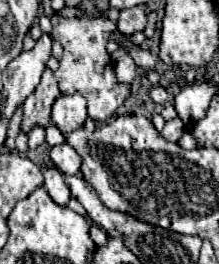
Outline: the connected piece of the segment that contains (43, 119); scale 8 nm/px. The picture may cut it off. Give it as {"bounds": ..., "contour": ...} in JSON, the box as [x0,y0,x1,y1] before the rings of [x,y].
{"bounds":[20,69,60,133],"contour":[[[44,69],[42,81],[34,89],[30,97],[24,101],[24,121],[20,125],[22,133],[30,133],[34,127],[48,127],[50,125],[50,109],[52,103],[60,97],[58,79],[50,69]]]}

